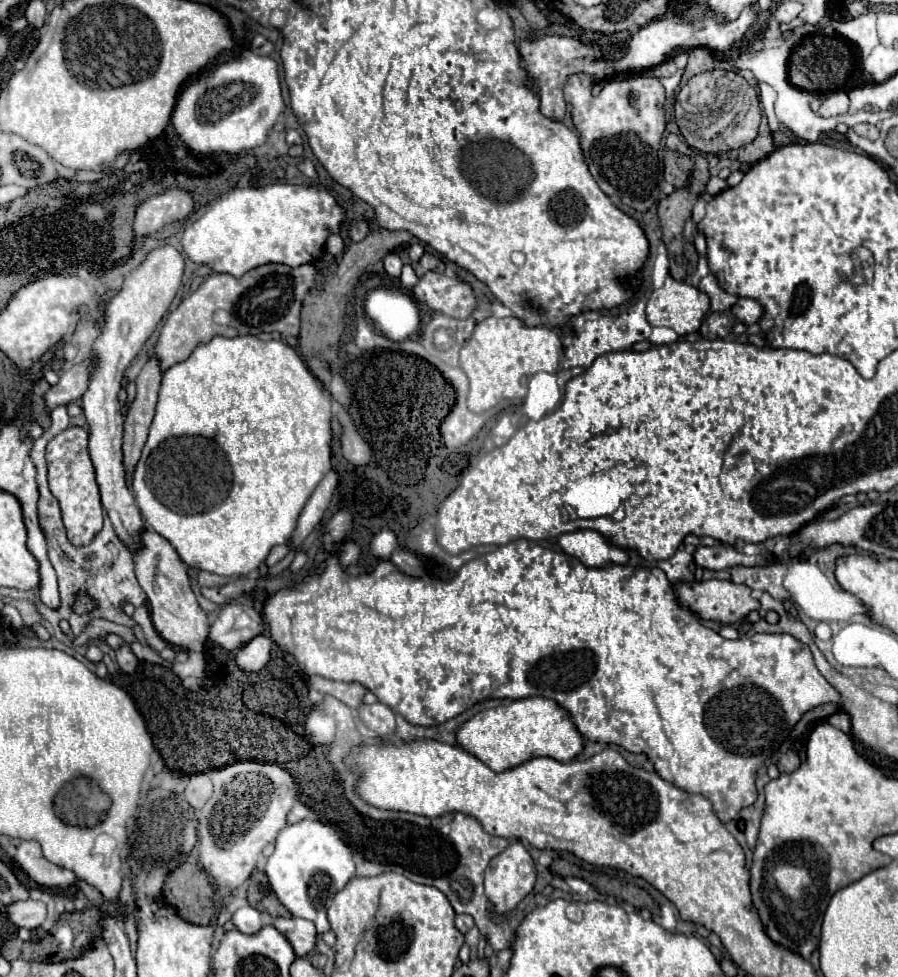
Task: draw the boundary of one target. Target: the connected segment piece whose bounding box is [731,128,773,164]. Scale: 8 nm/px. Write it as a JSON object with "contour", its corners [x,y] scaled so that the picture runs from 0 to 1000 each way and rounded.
{"contour":[[[847,131],[845,137],[843,137],[843,141],[841,141],[836,147],[832,147],[832,149],[818,154],[814,160],[816,160],[818,164],[823,164],[823,166],[834,166],[834,168],[839,168],[839,166],[845,166],[847,162],[852,162],[859,154],[861,154],[859,135],[856,135],[856,131]]]}

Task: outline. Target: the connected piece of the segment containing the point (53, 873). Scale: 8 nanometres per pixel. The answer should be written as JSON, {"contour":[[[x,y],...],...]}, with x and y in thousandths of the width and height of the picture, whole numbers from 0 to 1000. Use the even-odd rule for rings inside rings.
{"contour":[[[32,860],[32,862],[23,862],[19,866],[19,876],[17,880],[23,884],[23,888],[46,907],[52,907],[52,909],[66,909],[66,907],[77,907],[84,903],[84,895],[70,886],[63,886],[63,884],[57,884],[46,868],[43,868],[43,862],[39,860]]]}

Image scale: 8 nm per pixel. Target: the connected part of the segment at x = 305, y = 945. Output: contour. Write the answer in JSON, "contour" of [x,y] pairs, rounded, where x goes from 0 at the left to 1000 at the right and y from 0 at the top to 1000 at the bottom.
{"contour":[[[306,940],[304,948],[324,964],[331,979],[342,979],[353,968],[351,946],[337,940]]]}

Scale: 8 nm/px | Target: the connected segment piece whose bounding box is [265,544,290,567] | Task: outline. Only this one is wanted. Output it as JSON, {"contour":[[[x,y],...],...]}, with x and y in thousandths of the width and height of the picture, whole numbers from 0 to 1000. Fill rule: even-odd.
{"contour":[[[320,557],[306,559],[300,566],[295,576],[298,580],[303,580],[308,575],[314,573],[323,564],[323,560]]]}

